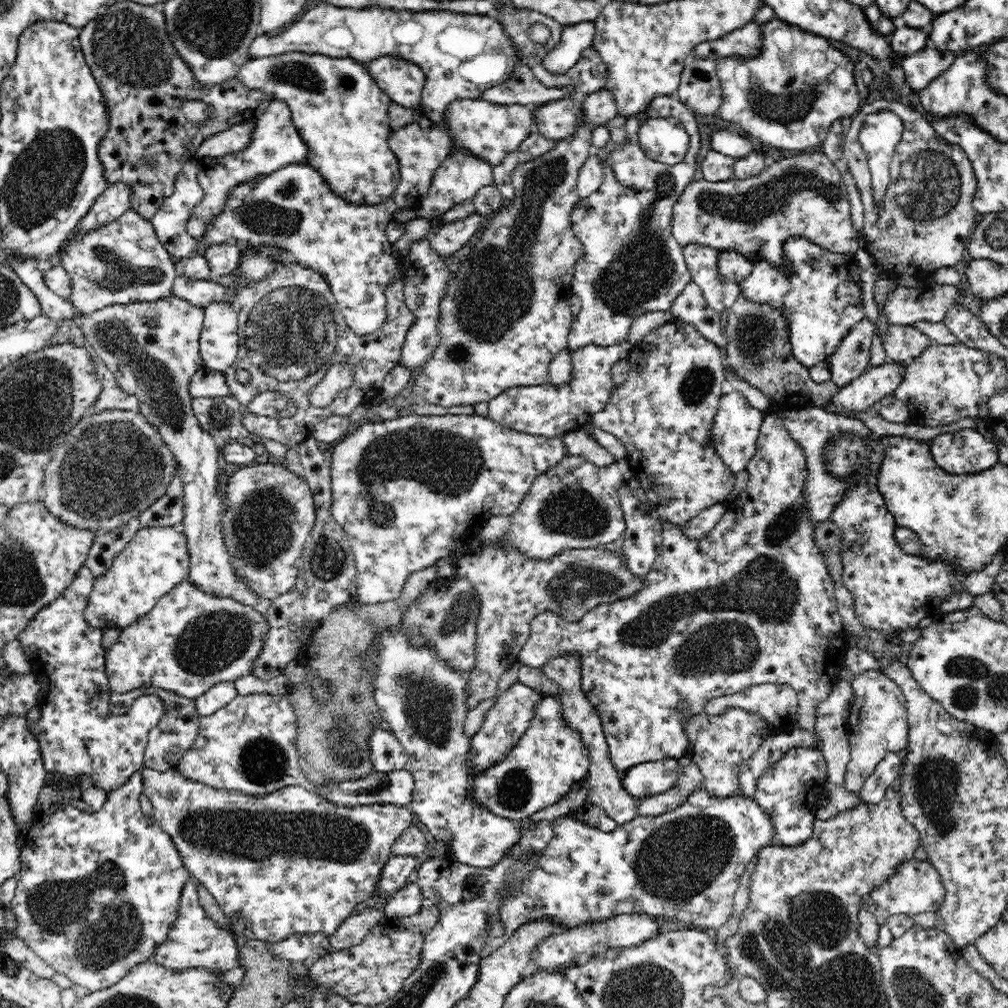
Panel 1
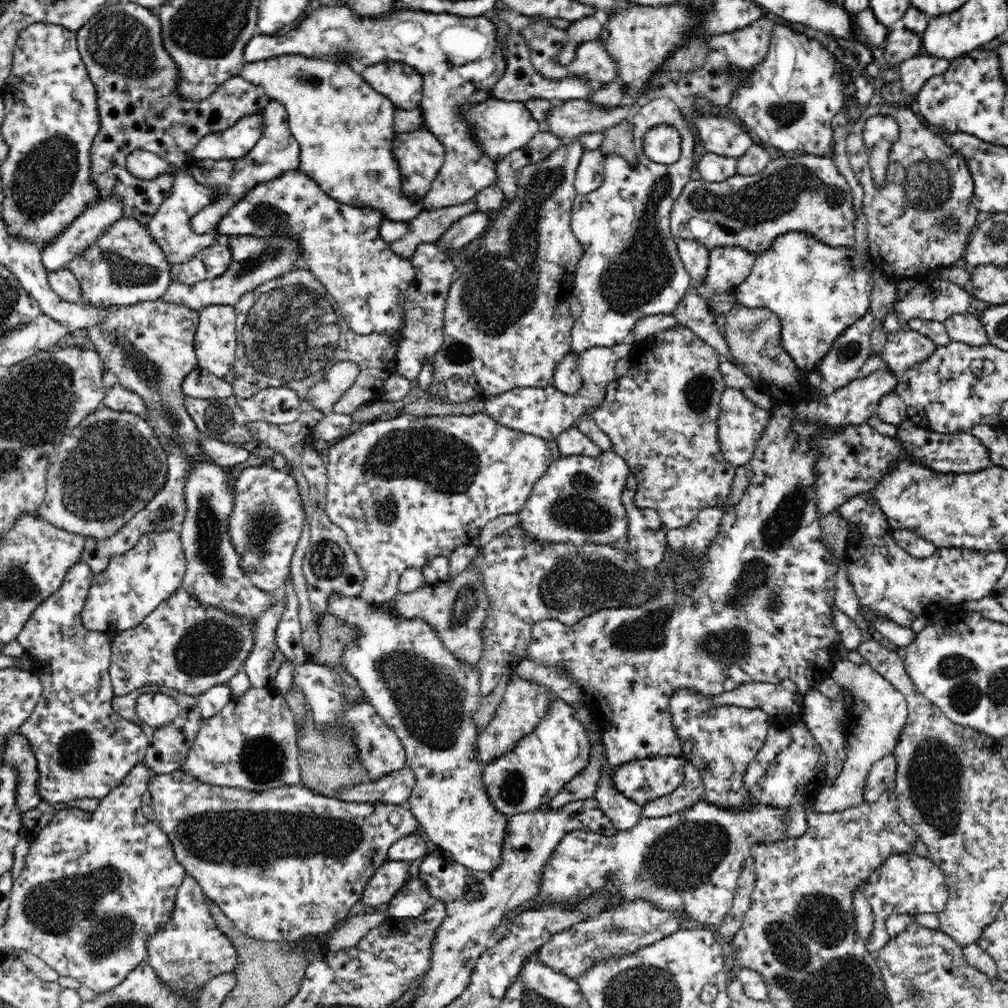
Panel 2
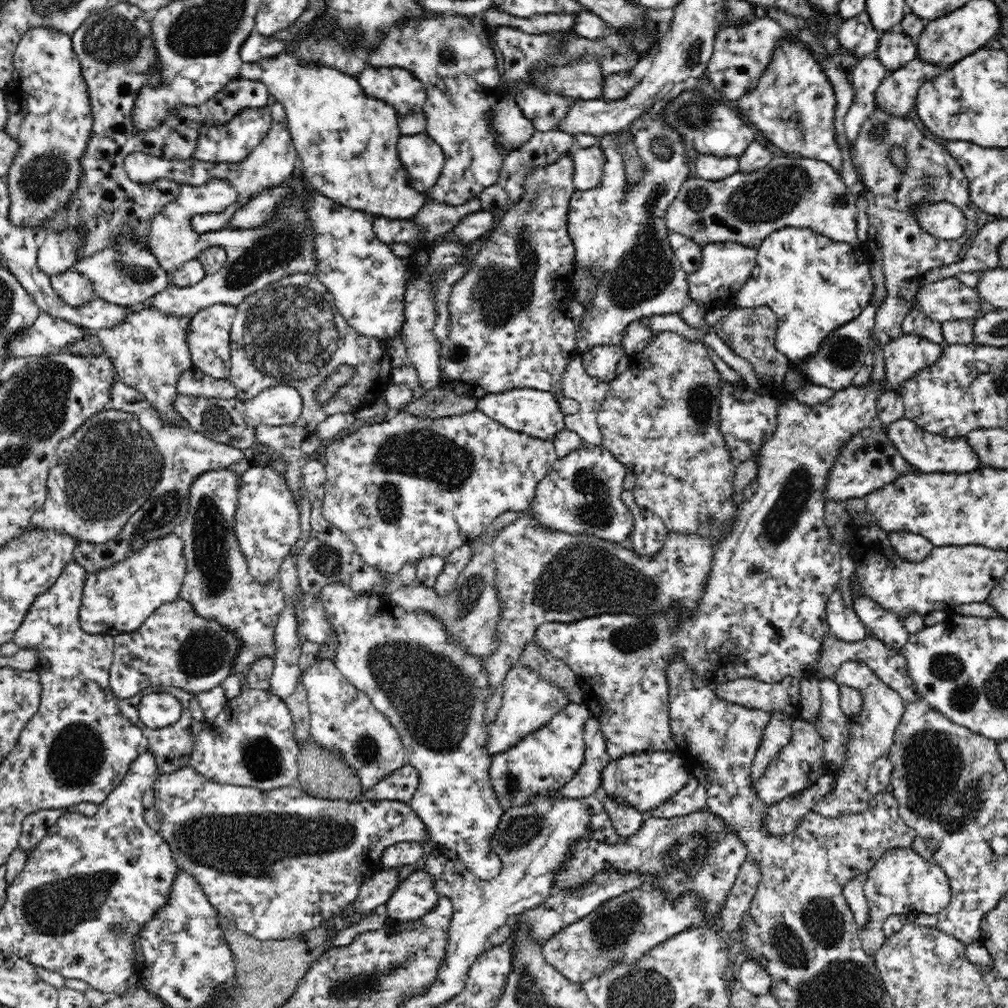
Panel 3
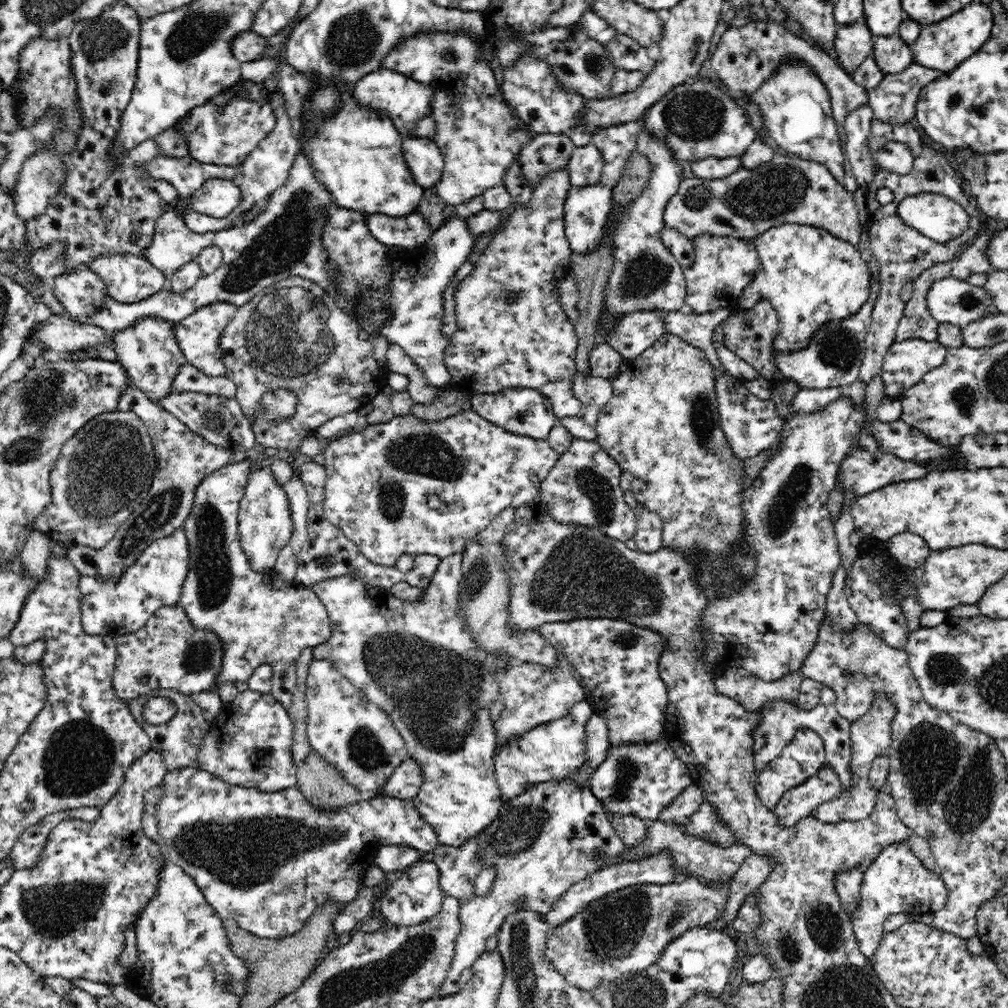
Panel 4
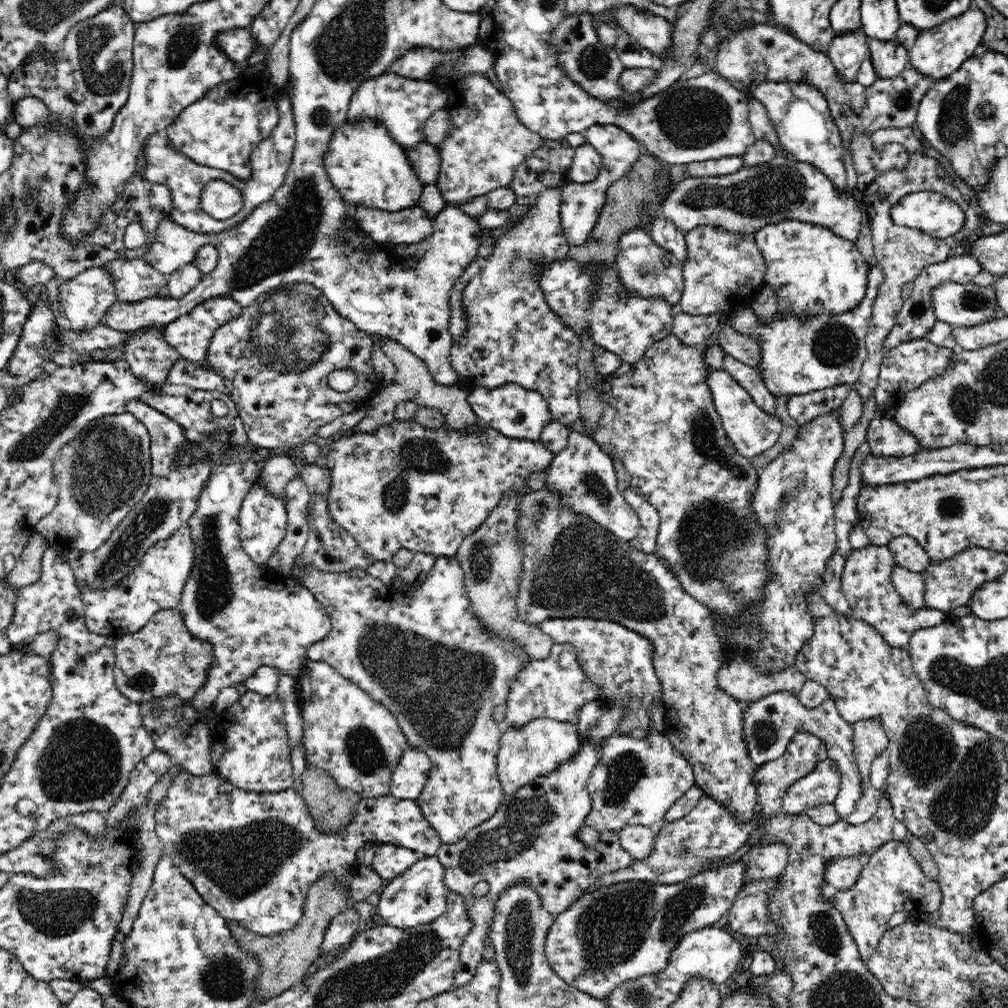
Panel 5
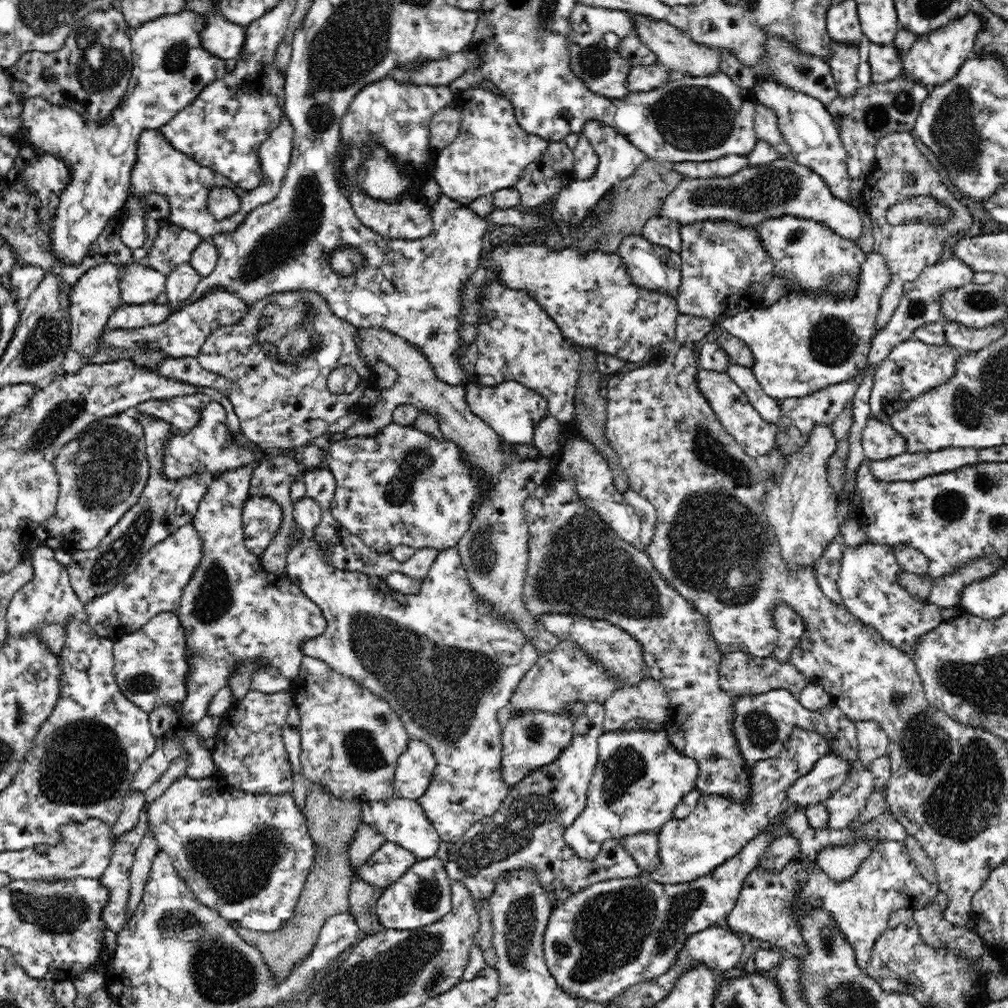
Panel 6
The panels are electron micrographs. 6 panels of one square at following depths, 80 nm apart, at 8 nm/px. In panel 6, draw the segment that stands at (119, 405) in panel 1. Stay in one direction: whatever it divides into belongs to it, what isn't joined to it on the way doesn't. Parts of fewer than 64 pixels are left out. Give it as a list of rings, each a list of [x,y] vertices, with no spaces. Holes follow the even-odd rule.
[[[140,415],[139,421],[145,430],[145,447],[149,458],[149,479],[139,501],[108,530],[108,534],[96,548],[71,551],[71,561],[67,568],[70,585],[84,606],[90,599],[106,594],[122,583],[125,576],[136,568],[140,559],[156,546],[156,543],[166,540],[181,526],[191,524],[211,481],[207,474],[192,474],[177,481],[160,477],[164,466],[164,442],[174,428],[164,420],[152,419],[146,415]]]

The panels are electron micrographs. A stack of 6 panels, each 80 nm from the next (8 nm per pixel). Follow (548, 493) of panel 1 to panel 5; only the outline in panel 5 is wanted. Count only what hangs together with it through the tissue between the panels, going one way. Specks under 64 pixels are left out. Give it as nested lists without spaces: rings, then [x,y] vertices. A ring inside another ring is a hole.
[[[571,429],[568,446],[554,455],[547,468],[545,488],[557,493],[559,508],[567,505],[578,516],[589,517],[620,540],[630,542],[637,538],[640,530],[637,512],[625,501],[619,490],[614,462],[592,436]]]

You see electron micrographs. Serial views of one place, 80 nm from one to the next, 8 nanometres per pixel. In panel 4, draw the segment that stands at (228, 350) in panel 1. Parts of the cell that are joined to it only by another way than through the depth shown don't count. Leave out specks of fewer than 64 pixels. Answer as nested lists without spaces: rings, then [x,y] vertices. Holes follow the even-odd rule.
[[[216,302],[212,305],[202,306],[184,320],[174,324],[176,341],[179,342],[180,350],[184,353],[187,362],[192,363],[192,366],[199,368],[207,376],[225,376],[226,367],[220,359],[218,340],[220,340],[222,330],[236,316],[236,310],[239,308],[231,303]]]

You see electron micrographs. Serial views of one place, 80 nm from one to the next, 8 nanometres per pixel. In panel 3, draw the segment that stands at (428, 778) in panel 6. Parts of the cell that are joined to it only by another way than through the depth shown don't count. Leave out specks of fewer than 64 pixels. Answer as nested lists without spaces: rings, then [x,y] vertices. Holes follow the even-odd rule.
[[[410,764],[391,772],[378,786],[362,792],[362,798],[376,801],[409,802],[419,786],[419,773]]]

